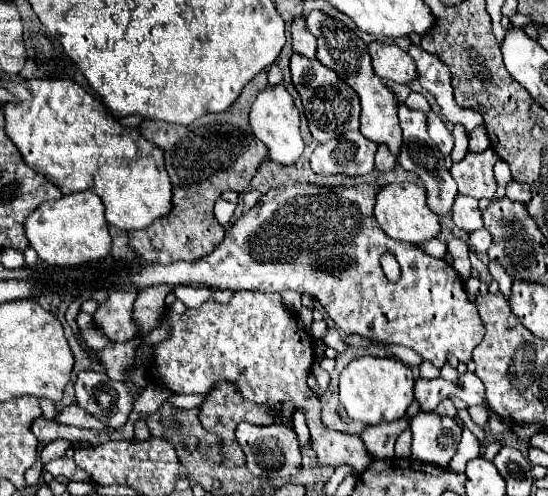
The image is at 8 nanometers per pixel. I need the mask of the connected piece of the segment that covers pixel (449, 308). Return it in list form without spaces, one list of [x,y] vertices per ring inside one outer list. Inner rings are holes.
[[[289,183],[285,187],[277,187],[277,189],[271,189],[267,195],[263,195],[259,199],[259,203],[245,211],[225,233],[225,239],[223,243],[217,247],[217,251],[213,251],[213,255],[207,255],[205,259],[197,259],[197,261],[191,261],[191,263],[185,263],[185,261],[177,261],[177,263],[171,263],[171,265],[159,265],[159,263],[145,263],[145,261],[137,261],[133,265],[127,265],[127,267],[121,267],[113,273],[111,277],[111,287],[121,291],[125,287],[135,287],[135,289],[145,289],[145,287],[157,287],[157,285],[201,285],[201,287],[207,287],[211,291],[263,291],[263,293],[273,293],[273,291],[287,291],[287,289],[293,289],[293,291],[299,291],[299,293],[309,293],[311,297],[315,297],[323,309],[327,311],[327,315],[349,335],[349,333],[359,333],[363,337],[369,337],[377,343],[385,343],[385,345],[405,345],[409,349],[413,349],[415,353],[419,353],[423,359],[431,361],[435,367],[443,367],[447,363],[447,353],[453,353],[461,363],[469,363],[471,361],[471,353],[473,349],[483,341],[485,337],[485,325],[477,313],[477,309],[473,307],[473,303],[467,299],[467,293],[463,291],[463,281],[461,277],[457,275],[457,271],[443,259],[435,259],[435,257],[429,257],[425,255],[419,247],[413,247],[409,243],[401,243],[401,241],[395,241],[395,239],[389,239],[385,235],[385,231],[381,231],[381,227],[377,227],[375,219],[373,219],[373,203],[375,203],[375,193],[379,191],[377,185],[357,185],[357,187],[337,187],[337,189],[325,189],[325,187],[313,187],[313,185],[305,185],[305,183]],[[389,251],[395,255],[397,263],[401,265],[401,279],[397,283],[391,283],[387,281],[385,273],[381,271],[381,265],[379,265],[379,257]]]

